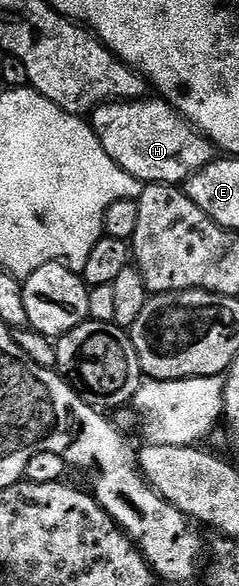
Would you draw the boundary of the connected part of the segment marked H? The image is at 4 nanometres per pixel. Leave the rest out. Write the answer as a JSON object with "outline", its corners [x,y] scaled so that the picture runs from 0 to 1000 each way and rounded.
{"outline":[[[603,164],[577,171],[510,174],[439,174],[381,189],[372,206],[397,220],[397,230],[423,239],[439,259],[456,259],[456,266],[473,266],[481,278],[523,287],[523,294],[540,294],[540,300],[603,314],[682,311],[695,317],[749,317],[778,312],[791,300],[858,287],[858,280],[874,280],[908,263],[904,251],[887,249],[854,229],[833,227],[711,177],[649,164]]]}

